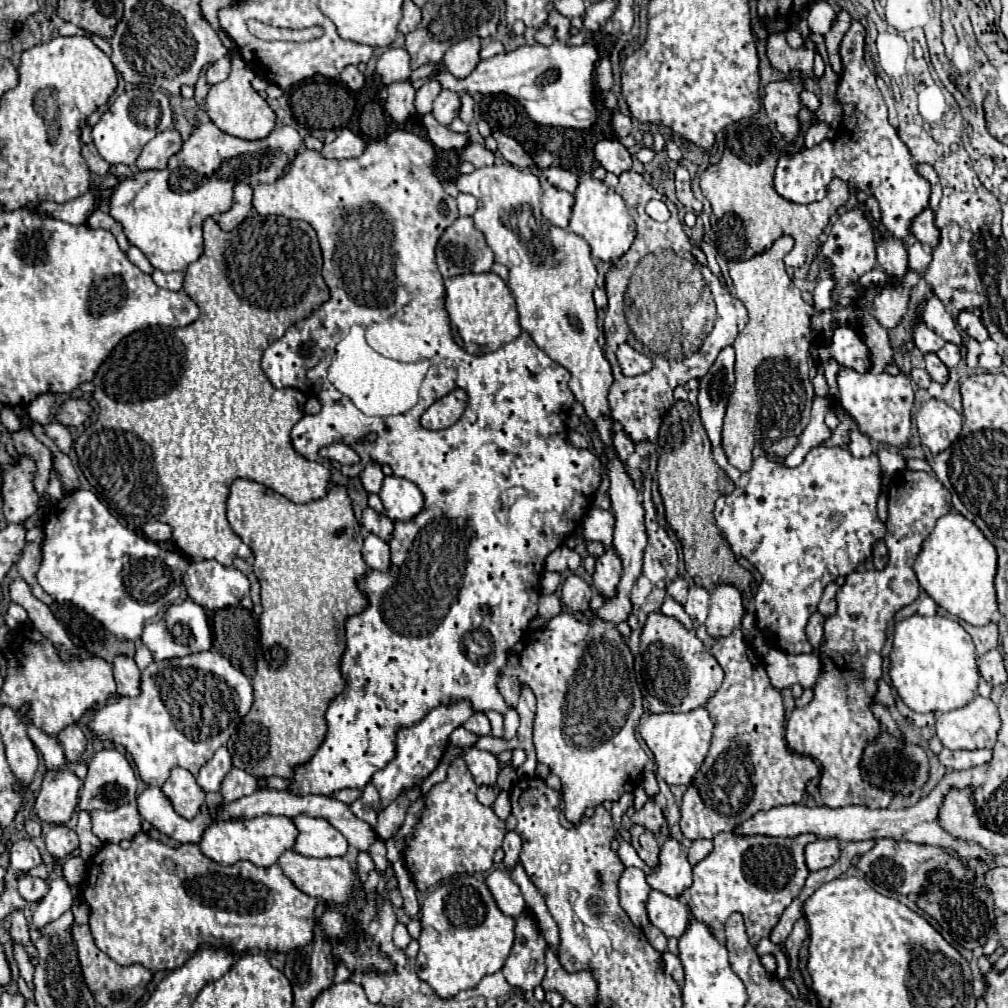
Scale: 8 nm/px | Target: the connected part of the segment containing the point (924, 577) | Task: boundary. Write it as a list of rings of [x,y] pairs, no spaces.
[[[950,511],[936,521],[934,531],[924,539],[922,551],[914,561],[920,587],[950,615],[964,619],[970,625],[998,623],[1000,612],[994,595],[996,549],[982,535],[978,525],[958,511]]]

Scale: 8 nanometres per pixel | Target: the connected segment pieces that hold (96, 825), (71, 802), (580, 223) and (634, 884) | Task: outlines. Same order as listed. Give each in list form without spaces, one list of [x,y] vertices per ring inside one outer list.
[[[122,805],[116,811],[92,811],[92,831],[104,843],[132,841],[140,831],[140,813],[136,805]]]
[[[48,769],[34,805],[36,817],[50,825],[68,823],[78,805],[80,787],[82,779],[72,771]]]
[[[592,179],[581,180],[574,195],[576,195],[576,205],[572,209],[568,231],[586,239],[594,259],[600,261],[620,259],[630,249],[636,237],[636,225],[630,211],[626,209],[624,199],[614,189],[606,187],[602,181],[592,181]]]
[[[626,867],[620,877],[620,905],[628,913],[630,921],[636,927],[648,927],[650,919],[646,915],[646,899],[650,893],[650,885],[646,881],[646,873],[636,867]]]

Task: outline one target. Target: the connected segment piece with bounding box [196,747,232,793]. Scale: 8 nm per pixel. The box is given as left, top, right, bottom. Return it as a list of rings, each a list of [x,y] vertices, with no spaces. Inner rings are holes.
[[[220,747],[214,757],[200,769],[198,773],[198,785],[208,793],[208,791],[220,791],[220,783],[222,779],[228,775],[228,771],[232,769],[232,759],[226,747]]]

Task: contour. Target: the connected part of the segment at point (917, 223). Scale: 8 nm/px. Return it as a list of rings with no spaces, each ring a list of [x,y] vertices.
[[[924,209],[914,221],[912,221],[912,233],[918,241],[928,243],[932,249],[938,245],[938,227],[934,223],[934,211]]]

